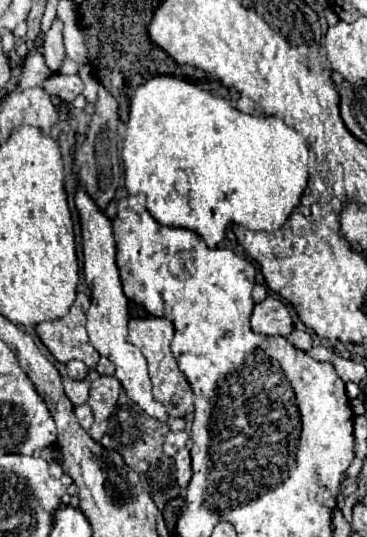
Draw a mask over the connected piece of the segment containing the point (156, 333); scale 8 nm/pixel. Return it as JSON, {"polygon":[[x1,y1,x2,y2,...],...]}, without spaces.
{"polygon":[[136,318,128,322,128,342,132,342,140,352,144,354,148,362,148,376,152,380,152,394,158,402,166,406,168,418,184,418,192,412,192,390,188,386,188,380,178,372,176,360,170,354,170,340,174,336,174,326,168,318]]}

